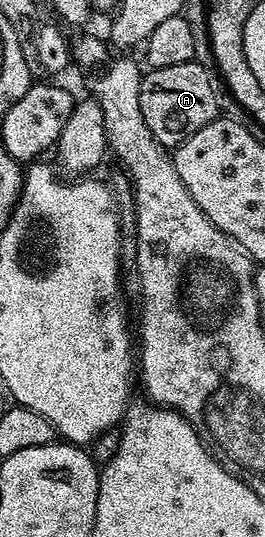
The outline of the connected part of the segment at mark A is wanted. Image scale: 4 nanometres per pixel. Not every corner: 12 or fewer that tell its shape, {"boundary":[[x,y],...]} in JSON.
{"boundary":[[198,60],[151,69],[141,115],[164,147],[220,116]]}

